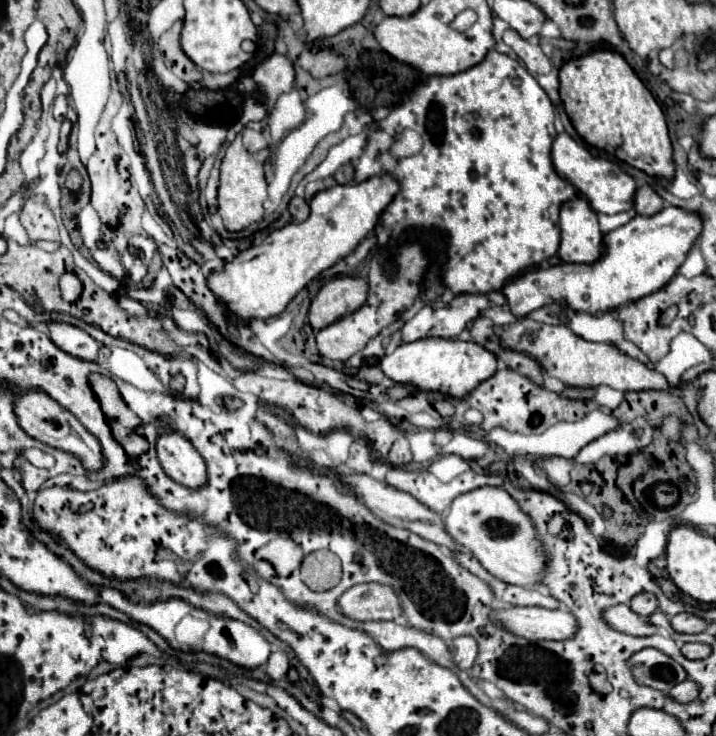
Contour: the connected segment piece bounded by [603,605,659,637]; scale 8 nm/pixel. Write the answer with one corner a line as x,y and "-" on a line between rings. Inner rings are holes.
613,605
603,613
605,621
621,631
621,633
629,633
629,635
639,635
639,637
647,637
647,635
655,635
659,631
657,625
649,623
649,619
639,617
637,613
631,611
629,605

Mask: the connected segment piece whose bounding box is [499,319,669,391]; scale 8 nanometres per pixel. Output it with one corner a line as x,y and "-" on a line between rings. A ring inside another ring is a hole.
521,319
519,323
511,323
505,331
499,333
503,345
521,353
529,353
535,357
541,367
557,377
559,381
573,387
597,387
609,385
619,391
643,391
643,389
669,389
669,381
663,373
645,363
621,353
613,343
593,343
575,335
567,325
543,325
531,319
-
537,331
537,339
529,341
525,333

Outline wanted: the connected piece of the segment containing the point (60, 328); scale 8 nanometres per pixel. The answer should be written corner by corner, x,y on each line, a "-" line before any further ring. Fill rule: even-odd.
49,321
47,329
49,329
51,341
65,353
79,359
87,359
87,361
97,359
99,343
91,335
87,335
83,329
69,323
59,323
59,321

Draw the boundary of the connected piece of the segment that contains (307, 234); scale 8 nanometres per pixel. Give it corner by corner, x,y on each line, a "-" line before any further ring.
375,175
369,177
367,181
353,183
353,185
333,185
329,189
319,191
311,201
309,201
309,217
301,223
293,221
281,229
275,229
269,233
269,237
259,245
251,247
247,251
241,251
231,263
225,265
221,273
209,275
209,289
229,307
229,311
241,319
241,321
253,321
253,319
267,319
277,313
281,313
287,303
311,281
315,279
321,271
333,267
337,261
347,257
349,253
355,251
355,247
365,239
377,225
379,215
387,209
387,205
395,199
395,193
399,193
399,183
393,175

